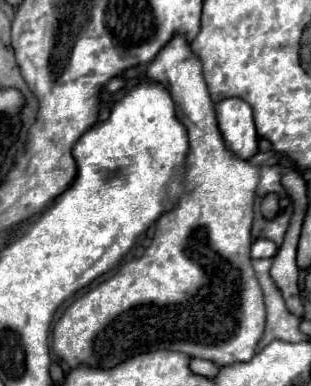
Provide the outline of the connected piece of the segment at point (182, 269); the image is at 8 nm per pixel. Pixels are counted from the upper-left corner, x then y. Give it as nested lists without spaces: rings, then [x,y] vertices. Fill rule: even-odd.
[[[175,34],[147,66],[147,76],[161,82],[173,96],[177,118],[189,132],[189,156],[187,156],[187,182],[183,196],[175,210],[163,214],[155,224],[155,236],[151,246],[141,258],[133,258],[115,272],[109,280],[91,288],[79,296],[59,318],[53,328],[53,350],[69,366],[87,364],[111,368],[127,358],[153,350],[177,350],[187,356],[207,358],[221,366],[249,362],[255,356],[255,348],[265,332],[265,302],[261,286],[255,278],[249,248],[253,226],[253,202],[259,182],[259,168],[247,160],[237,158],[223,144],[217,128],[215,104],[203,80],[201,62],[193,54],[185,36]],[[153,300],[177,300],[177,304],[157,306]]]

